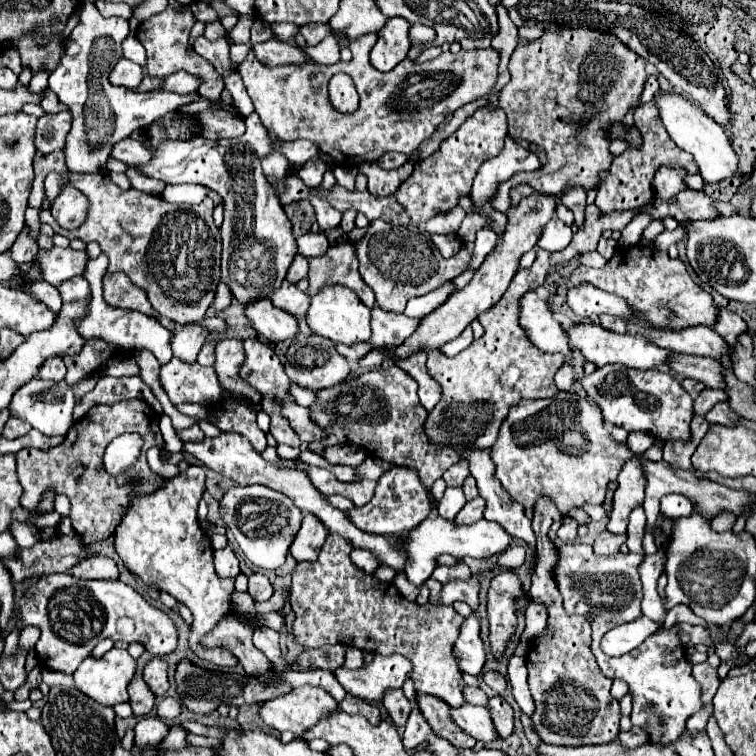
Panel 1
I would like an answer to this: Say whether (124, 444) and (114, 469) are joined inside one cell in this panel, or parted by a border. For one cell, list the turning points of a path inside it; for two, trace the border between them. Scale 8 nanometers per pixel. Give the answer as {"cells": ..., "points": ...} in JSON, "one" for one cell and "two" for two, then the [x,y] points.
{"cells":"one","points":[[121,457]]}

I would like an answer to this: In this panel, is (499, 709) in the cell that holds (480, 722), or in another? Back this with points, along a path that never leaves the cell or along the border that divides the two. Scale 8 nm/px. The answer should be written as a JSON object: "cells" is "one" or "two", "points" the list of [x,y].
{"cells":"two","points":[[488,708],[494,726],[497,728],[498,734],[501,737]]}

